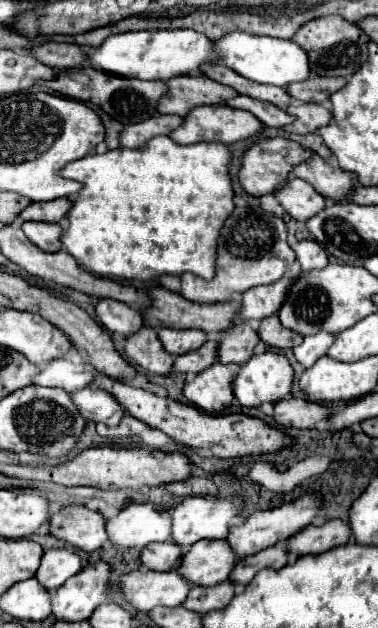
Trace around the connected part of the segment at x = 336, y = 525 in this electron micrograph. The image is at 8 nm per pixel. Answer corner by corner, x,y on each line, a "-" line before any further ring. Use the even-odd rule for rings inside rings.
328,519
322,527
310,525
290,539
288,547
294,555
316,555
336,545
344,545
352,537
352,529
342,519

